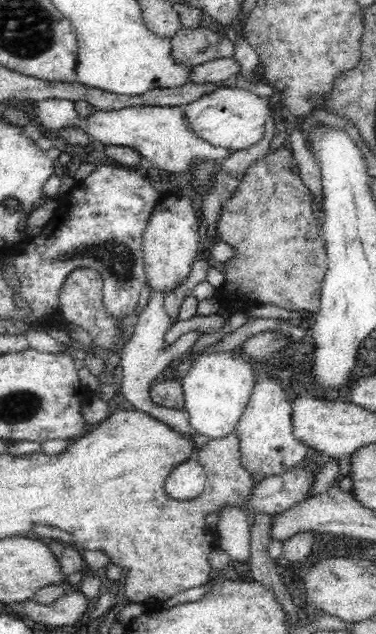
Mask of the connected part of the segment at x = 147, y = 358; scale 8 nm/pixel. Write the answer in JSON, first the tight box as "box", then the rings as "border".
{"box":[120,291,202,445],"border":[[[156,291],[150,295],[150,300],[146,304],[146,308],[139,314],[140,318],[134,328],[136,329],[132,337],[127,342],[124,350],[120,352],[120,367],[122,368],[122,396],[136,406],[138,411],[149,414],[152,418],[167,424],[172,427],[178,434],[184,435],[188,441],[194,441],[201,445],[201,438],[189,423],[189,414],[185,410],[174,411],[166,406],[160,406],[152,402],[150,398],[150,388],[152,382],[159,376],[159,374],[169,366],[170,362],[178,356],[185,354],[202,335],[198,331],[189,331],[183,334],[174,344],[167,344],[165,342],[165,334],[171,328],[171,321],[169,320],[168,312],[165,312],[165,296],[164,293]]]}

